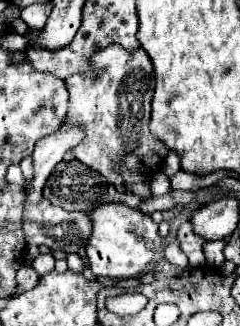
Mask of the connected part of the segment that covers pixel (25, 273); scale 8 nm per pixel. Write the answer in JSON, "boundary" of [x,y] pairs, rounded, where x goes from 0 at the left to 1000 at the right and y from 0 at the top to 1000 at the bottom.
{"boundary":[[[100,813],[83,831],[75,831],[75,880],[83,893],[117,893],[117,887],[142,887],[142,874],[158,874],[167,862],[167,844],[125,819],[125,813]]]}

